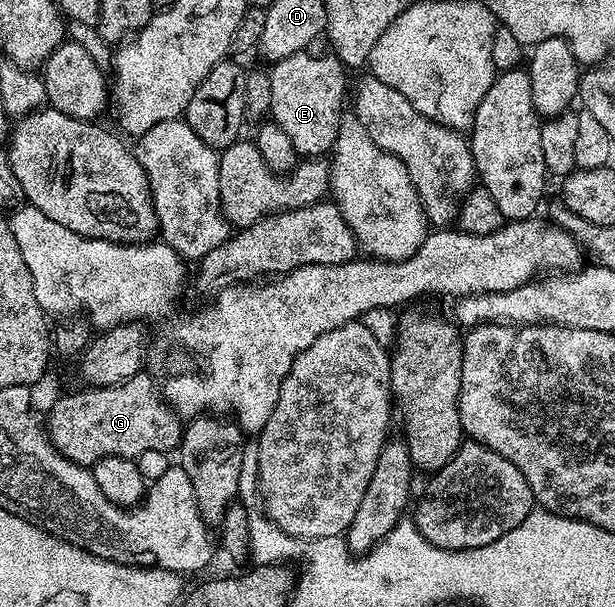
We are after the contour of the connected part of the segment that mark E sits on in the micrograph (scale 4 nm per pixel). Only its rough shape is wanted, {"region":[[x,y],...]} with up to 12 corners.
{"region":[[334,53],[270,67],[270,119],[304,159],[331,152],[347,74]]}

